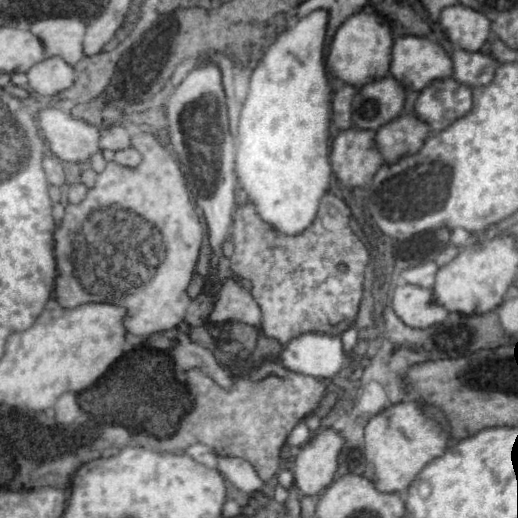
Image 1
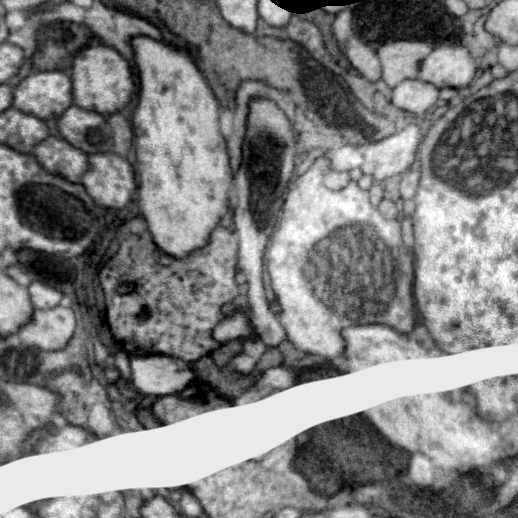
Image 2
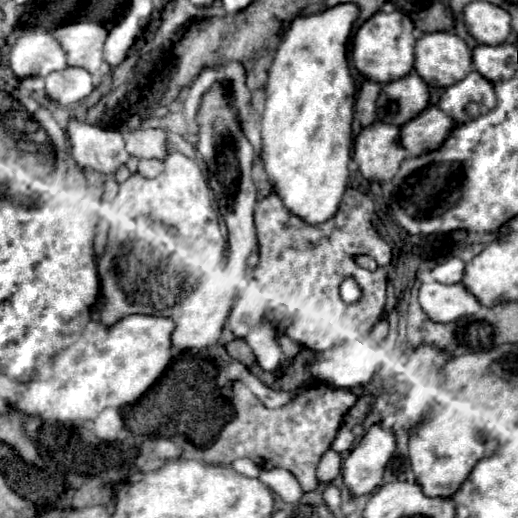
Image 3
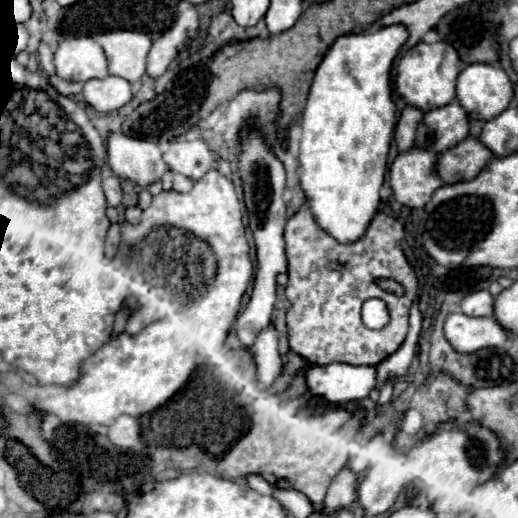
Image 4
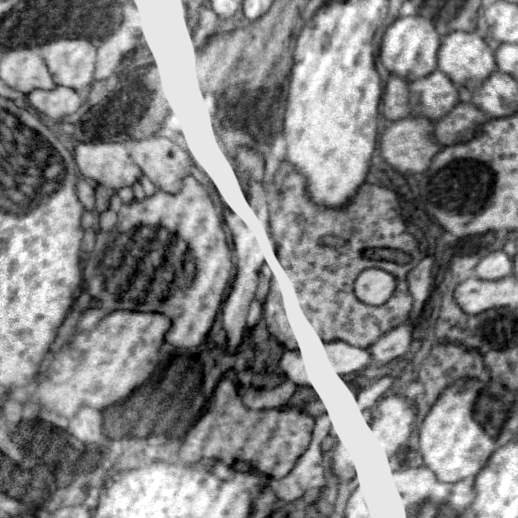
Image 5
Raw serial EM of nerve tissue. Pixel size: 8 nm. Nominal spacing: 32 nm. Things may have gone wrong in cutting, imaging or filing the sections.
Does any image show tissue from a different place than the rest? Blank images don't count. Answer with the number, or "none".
none

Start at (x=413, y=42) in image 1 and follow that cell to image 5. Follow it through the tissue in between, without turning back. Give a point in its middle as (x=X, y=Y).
(x=465, y=59)

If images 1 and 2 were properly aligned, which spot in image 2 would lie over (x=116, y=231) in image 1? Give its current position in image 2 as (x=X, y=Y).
(x=352, y=249)

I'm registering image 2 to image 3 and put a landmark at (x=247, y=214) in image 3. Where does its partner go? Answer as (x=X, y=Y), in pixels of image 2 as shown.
(x=243, y=240)

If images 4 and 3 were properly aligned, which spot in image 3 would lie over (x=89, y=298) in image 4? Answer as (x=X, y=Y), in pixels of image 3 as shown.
(x=64, y=294)

